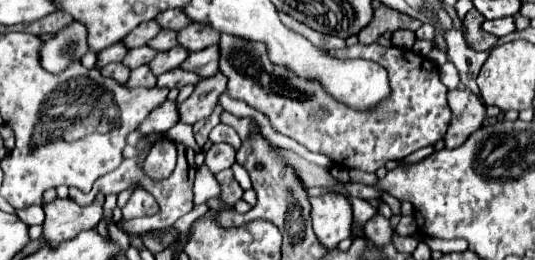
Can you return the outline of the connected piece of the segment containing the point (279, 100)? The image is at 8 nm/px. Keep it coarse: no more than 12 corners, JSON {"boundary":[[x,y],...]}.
{"boundary":[[221,35],[229,97],[337,165],[375,173],[447,133],[439,67],[411,49],[377,61],[391,99],[359,115]]}

